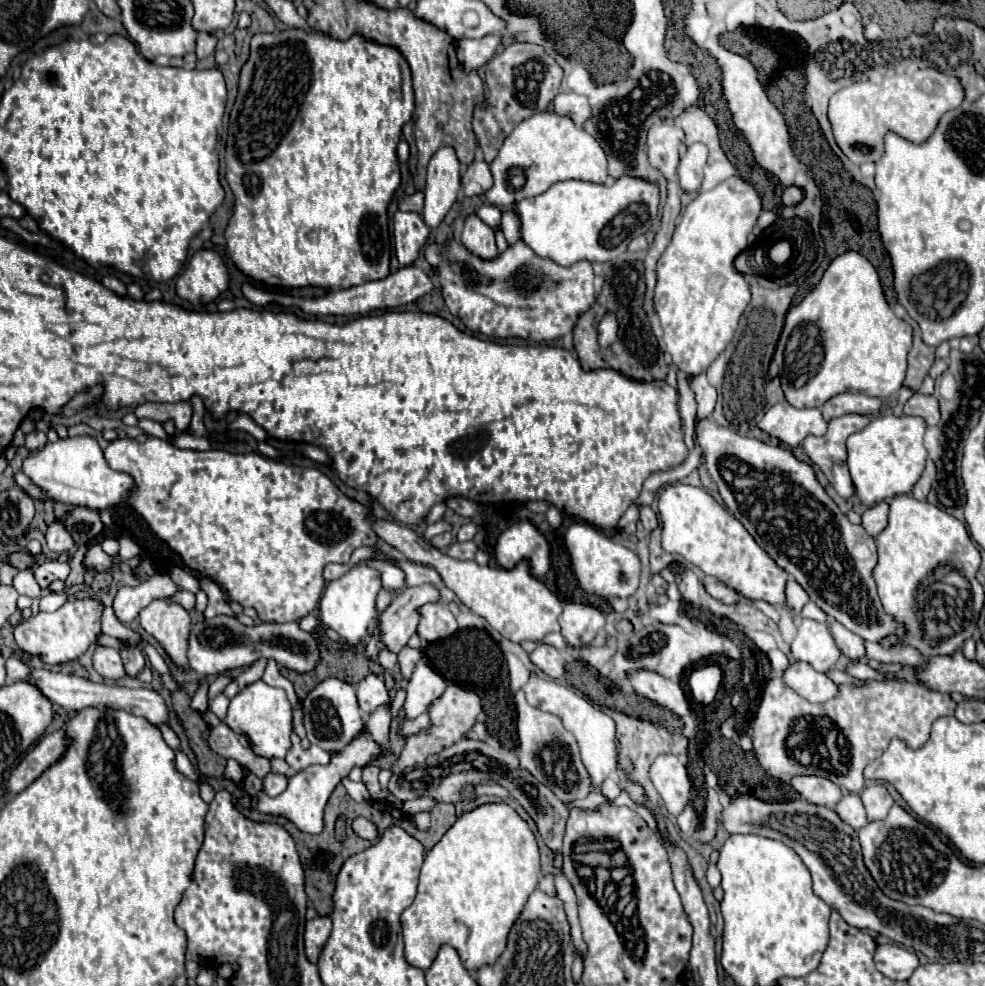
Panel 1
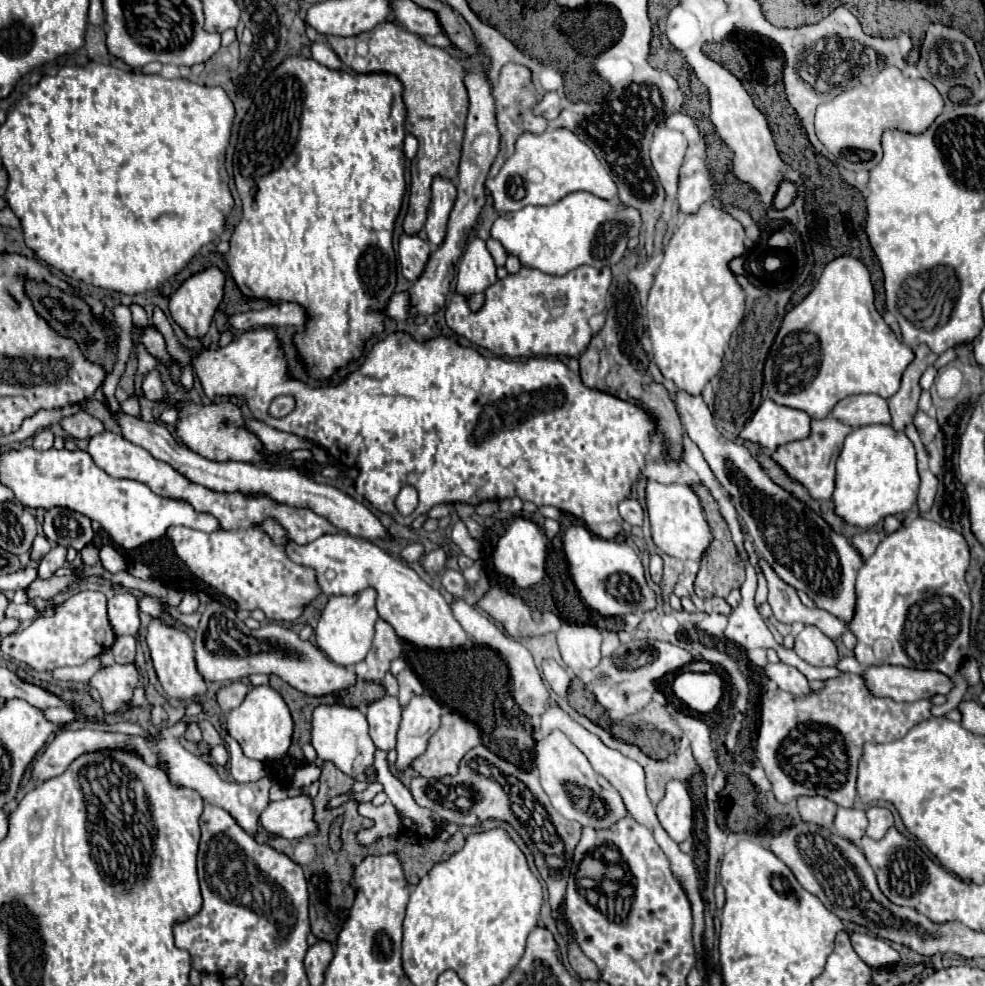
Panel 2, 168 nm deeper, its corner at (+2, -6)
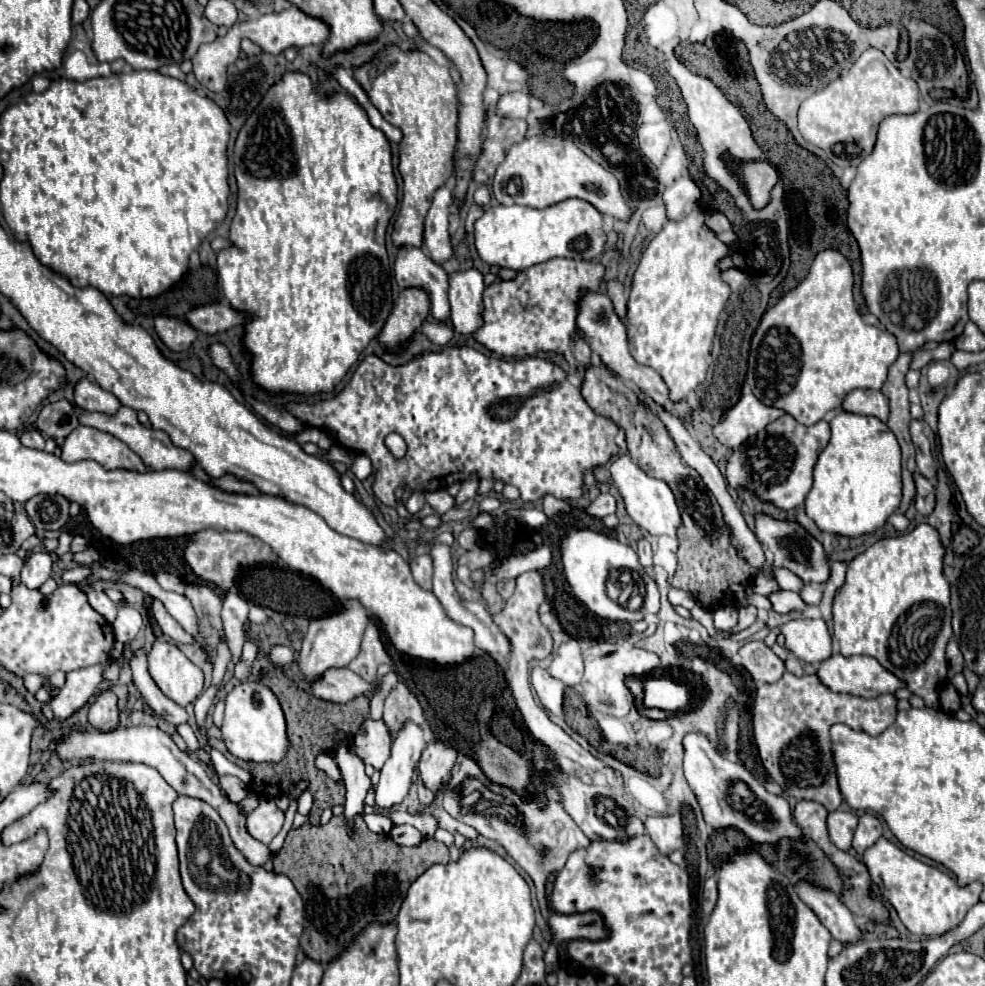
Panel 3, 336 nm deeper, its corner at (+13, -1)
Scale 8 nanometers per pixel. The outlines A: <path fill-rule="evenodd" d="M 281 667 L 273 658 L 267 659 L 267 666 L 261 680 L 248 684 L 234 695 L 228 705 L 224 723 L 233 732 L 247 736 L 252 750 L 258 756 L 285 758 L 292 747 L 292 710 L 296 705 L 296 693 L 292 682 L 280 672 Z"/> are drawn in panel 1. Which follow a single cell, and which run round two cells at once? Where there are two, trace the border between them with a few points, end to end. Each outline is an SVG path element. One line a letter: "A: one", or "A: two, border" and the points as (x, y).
A: two, border (261, 679), (270, 685), (280, 687), (293, 705)

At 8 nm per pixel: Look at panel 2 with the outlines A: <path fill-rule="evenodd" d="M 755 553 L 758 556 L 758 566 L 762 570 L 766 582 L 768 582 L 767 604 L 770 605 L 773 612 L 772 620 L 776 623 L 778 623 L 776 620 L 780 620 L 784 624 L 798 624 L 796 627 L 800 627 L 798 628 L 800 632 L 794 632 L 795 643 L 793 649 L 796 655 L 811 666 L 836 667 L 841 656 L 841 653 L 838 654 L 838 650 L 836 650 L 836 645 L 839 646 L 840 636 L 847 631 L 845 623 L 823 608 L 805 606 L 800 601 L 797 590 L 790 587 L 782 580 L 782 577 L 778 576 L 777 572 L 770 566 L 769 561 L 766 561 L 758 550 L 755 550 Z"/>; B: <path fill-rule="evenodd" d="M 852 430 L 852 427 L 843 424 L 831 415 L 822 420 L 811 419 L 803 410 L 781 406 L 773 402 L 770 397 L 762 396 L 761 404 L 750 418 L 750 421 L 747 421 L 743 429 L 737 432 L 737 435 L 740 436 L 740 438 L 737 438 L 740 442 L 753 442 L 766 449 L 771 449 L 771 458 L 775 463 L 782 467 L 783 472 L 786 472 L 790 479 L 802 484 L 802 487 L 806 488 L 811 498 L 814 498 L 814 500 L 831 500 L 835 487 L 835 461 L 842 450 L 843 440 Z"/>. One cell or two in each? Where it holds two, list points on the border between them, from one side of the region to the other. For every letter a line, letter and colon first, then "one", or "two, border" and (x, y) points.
A: two, border (799, 626), (803, 624), (815, 625), (837, 642)
B: two, border (811, 419), (809, 432), (806, 435), (801, 439), (782, 443), (771, 451)

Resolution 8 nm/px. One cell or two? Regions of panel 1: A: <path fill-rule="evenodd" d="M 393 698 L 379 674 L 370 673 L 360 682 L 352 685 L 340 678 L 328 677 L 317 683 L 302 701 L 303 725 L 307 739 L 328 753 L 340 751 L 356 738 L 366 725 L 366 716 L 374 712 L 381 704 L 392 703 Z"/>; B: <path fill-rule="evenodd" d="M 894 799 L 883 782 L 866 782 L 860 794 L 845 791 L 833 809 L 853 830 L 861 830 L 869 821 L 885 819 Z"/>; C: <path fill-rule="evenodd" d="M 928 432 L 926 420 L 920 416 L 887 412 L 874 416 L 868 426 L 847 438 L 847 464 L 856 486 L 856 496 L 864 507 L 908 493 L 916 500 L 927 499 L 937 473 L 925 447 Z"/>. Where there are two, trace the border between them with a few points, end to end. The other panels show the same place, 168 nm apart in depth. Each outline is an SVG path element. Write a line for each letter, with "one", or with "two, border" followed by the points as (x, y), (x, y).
A: two, border (354, 686), (358, 707), (365, 716)
B: two, border (859, 794), (866, 817), (869, 820)
C: two, border (928, 458), (919, 477), (911, 488), (911, 492)

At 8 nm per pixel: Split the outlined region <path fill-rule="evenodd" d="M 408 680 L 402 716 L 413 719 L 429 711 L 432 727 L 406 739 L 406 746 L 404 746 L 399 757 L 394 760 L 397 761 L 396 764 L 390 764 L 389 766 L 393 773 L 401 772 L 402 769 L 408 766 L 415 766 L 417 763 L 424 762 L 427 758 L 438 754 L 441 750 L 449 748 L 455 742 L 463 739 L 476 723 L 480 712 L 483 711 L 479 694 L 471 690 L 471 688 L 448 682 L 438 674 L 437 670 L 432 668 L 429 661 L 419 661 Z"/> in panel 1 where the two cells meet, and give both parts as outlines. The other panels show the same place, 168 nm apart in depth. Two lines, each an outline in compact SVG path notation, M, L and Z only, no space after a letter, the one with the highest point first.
M424 660L417 663L413 674L411 674L411 678L408 680L408 688L405 689L407 695L403 705L402 716L409 719L416 718L420 714L429 711L432 701L444 693L444 689L448 683L444 677L438 674L437 670L432 668L429 661Z
M448 682L444 693L432 701L429 708L429 716L432 727L429 730L420 732L406 739L406 743L399 757L395 758L396 764L390 764L393 773L401 772L408 766L415 766L417 763L424 762L427 758L438 754L441 750L449 748L455 742L460 741L469 733L476 719L483 711L480 695L471 688L460 686L454 682Z

